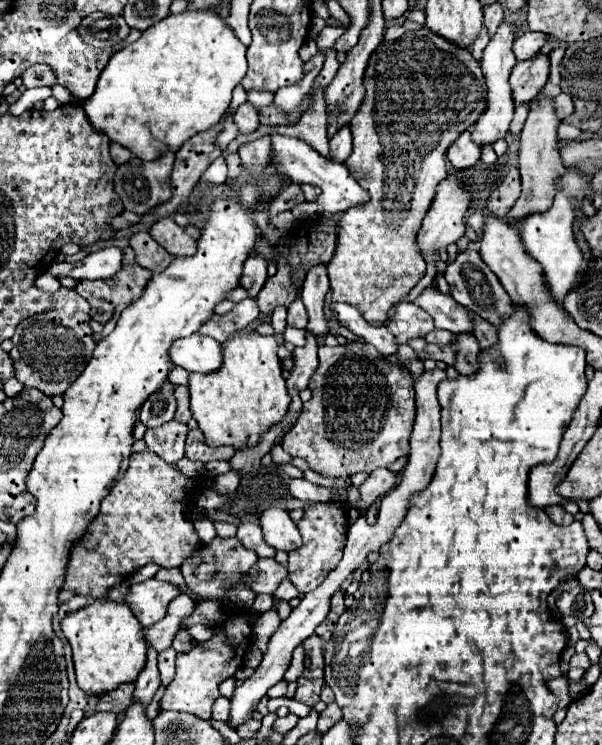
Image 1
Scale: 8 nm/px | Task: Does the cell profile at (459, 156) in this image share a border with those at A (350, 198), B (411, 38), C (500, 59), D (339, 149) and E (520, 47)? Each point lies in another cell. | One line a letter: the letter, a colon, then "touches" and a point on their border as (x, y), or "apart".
A: apart
B: touches (450, 145)
C: touches (473, 140)
D: apart
E: apart

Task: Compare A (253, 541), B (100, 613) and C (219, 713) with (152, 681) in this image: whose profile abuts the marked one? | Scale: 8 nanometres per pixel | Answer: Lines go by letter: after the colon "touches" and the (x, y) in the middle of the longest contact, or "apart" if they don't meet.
A: apart
B: touches (144, 664)
C: apart

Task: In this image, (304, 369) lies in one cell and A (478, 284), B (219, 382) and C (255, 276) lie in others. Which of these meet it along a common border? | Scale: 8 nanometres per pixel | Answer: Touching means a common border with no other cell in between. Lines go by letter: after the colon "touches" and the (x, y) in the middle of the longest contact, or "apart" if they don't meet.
A: apart
B: touches (289, 397)
C: apart

